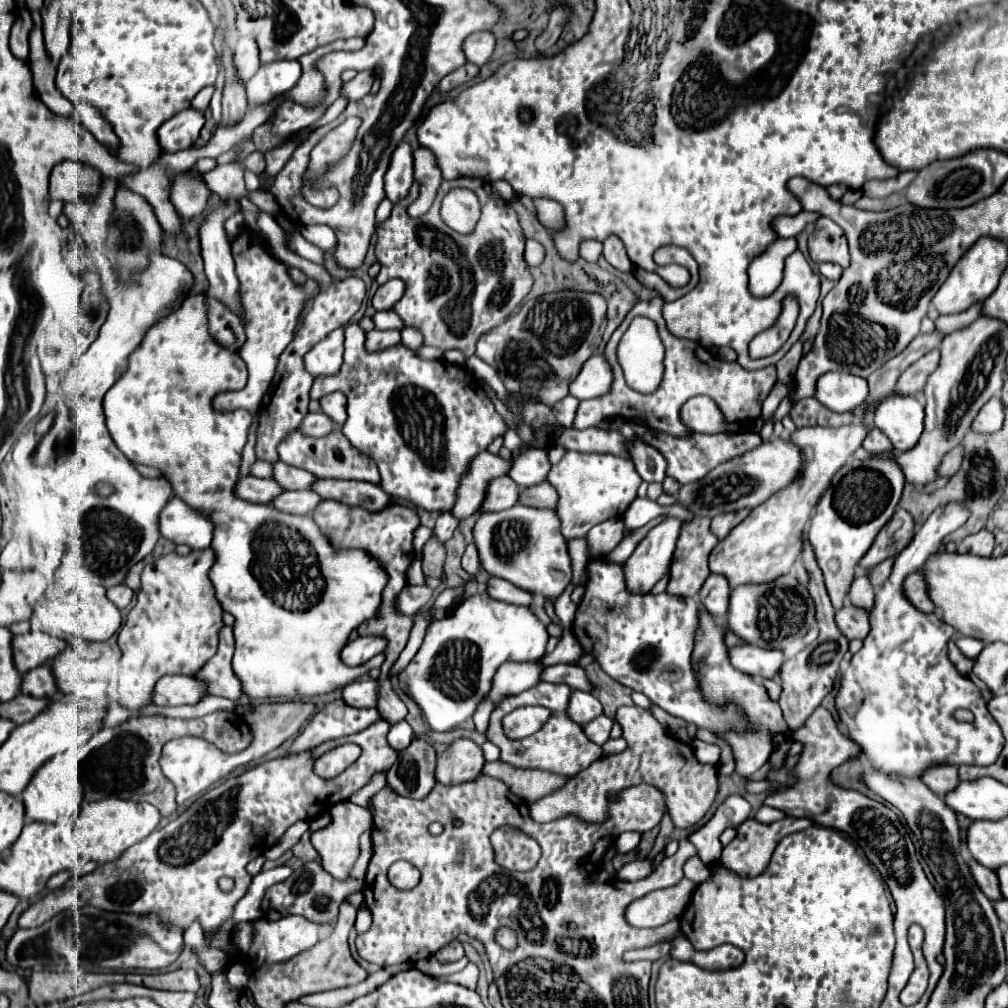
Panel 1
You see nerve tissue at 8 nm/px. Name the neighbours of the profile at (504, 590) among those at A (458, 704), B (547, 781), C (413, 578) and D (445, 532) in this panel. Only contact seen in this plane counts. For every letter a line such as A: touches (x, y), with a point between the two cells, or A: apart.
A: touches (506, 602)
B: apart
C: apart
D: apart

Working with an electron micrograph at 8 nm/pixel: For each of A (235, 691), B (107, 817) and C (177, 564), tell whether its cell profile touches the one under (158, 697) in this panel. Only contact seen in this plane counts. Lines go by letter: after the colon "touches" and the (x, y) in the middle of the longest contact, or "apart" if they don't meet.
A: touches (200, 683)
B: apart
C: touches (164, 675)

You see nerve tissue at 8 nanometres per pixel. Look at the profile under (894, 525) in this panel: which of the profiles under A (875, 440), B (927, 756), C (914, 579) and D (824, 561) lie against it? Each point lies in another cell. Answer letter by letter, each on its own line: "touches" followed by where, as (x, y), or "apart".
A: apart
B: touches (908, 544)
C: apart
D: touches (876, 535)

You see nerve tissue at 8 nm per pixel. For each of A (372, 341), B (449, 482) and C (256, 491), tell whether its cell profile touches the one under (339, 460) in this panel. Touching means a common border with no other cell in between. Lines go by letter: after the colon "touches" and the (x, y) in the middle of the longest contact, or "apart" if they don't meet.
A: apart
B: touches (362, 452)
C: apart

